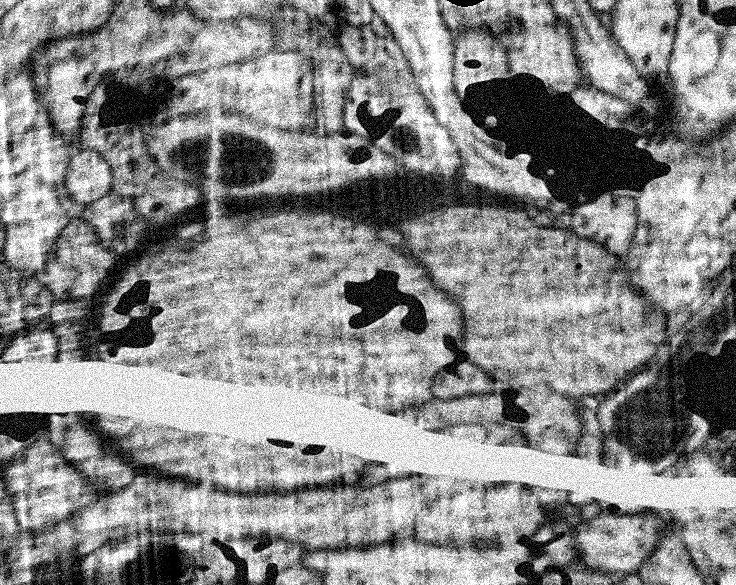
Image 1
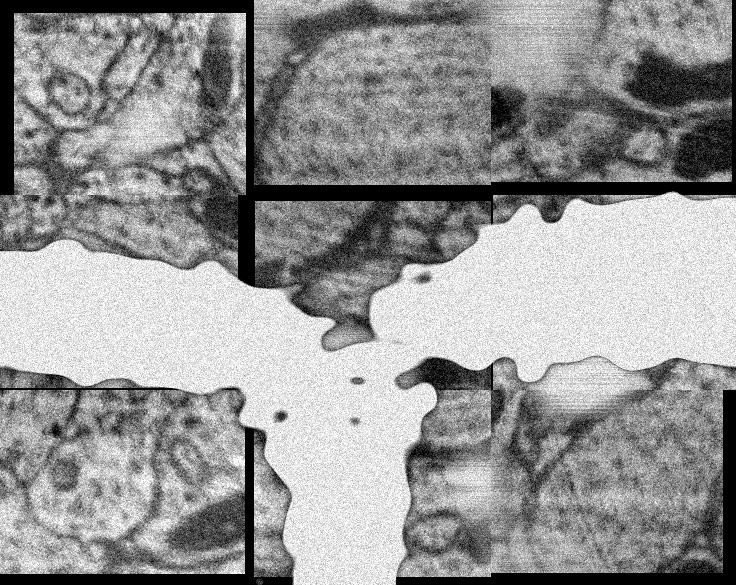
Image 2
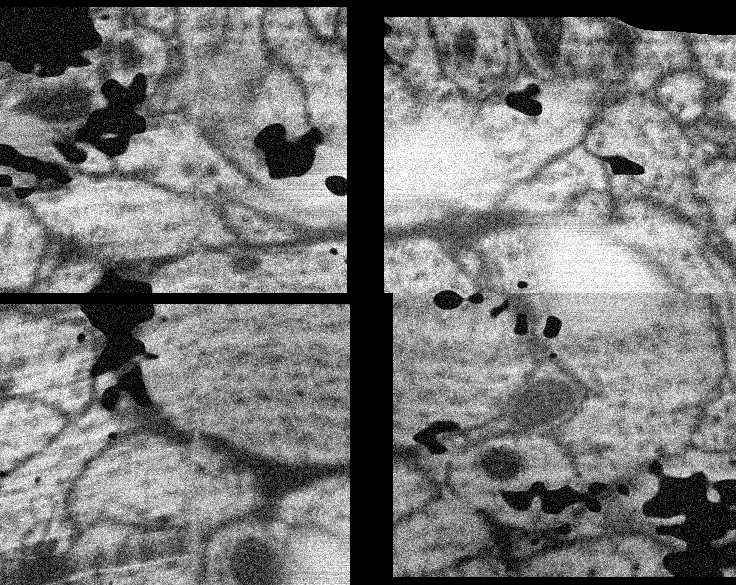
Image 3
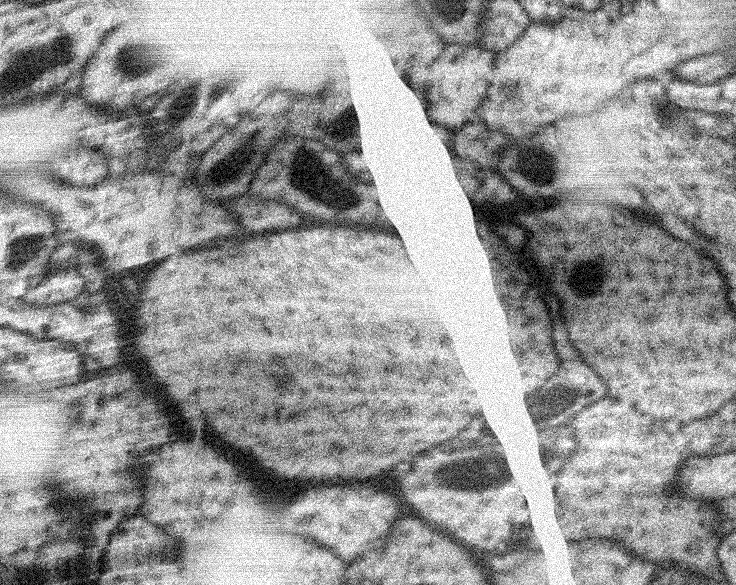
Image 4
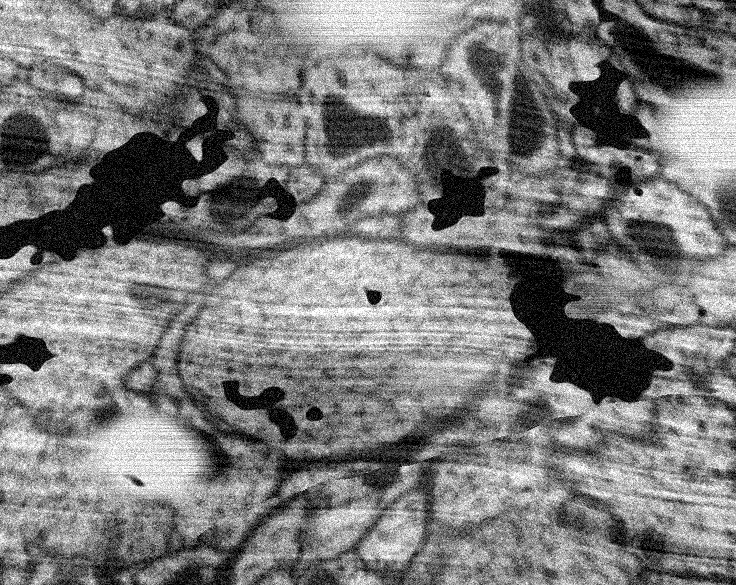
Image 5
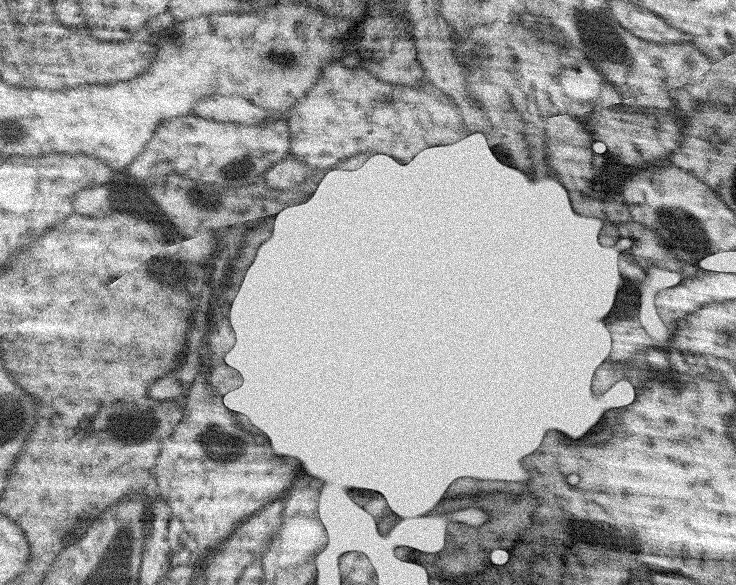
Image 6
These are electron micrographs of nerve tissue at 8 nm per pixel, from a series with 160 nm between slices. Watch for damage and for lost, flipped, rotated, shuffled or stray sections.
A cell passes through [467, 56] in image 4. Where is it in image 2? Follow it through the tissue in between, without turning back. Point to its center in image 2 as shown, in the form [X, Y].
[116, 494]

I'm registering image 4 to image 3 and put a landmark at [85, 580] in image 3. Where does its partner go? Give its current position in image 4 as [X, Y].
[108, 580]

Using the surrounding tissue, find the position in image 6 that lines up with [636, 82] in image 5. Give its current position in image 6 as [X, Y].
[615, 91]

